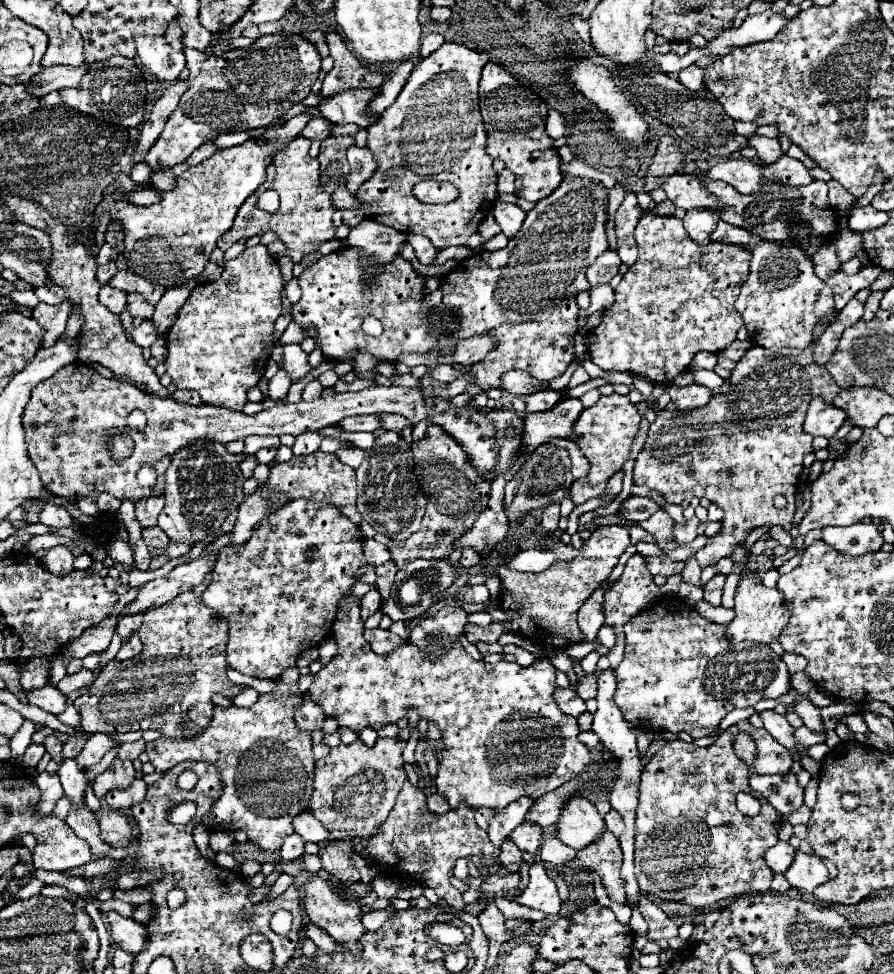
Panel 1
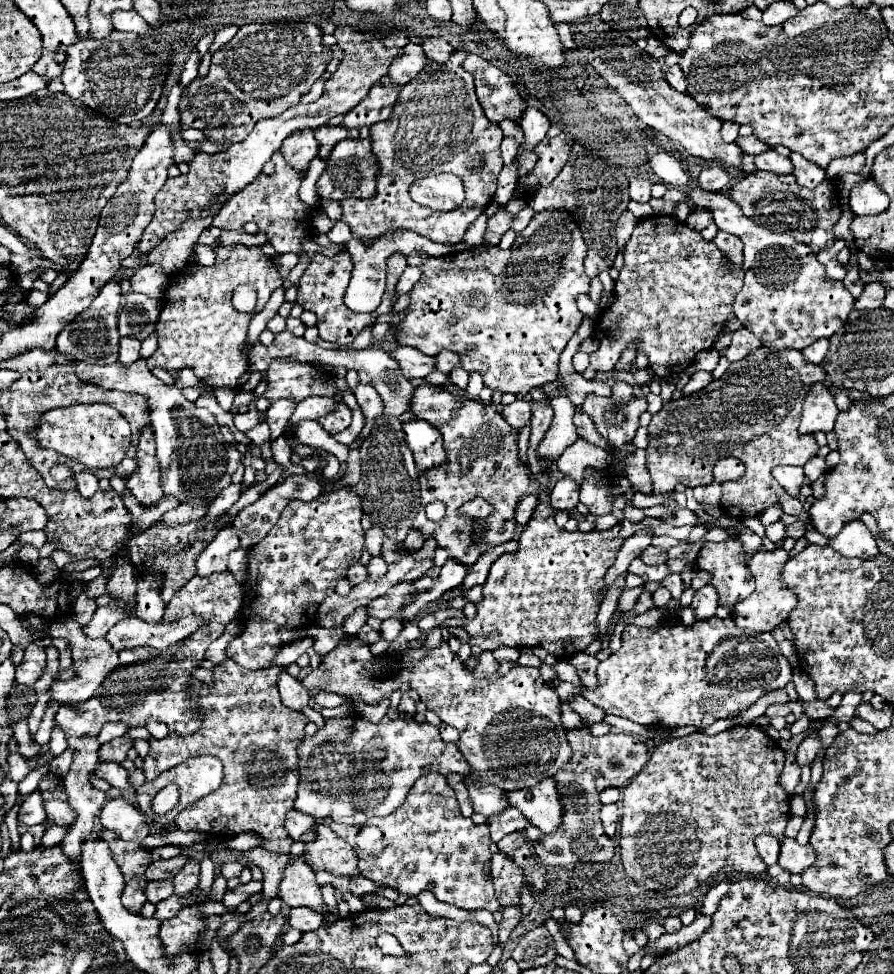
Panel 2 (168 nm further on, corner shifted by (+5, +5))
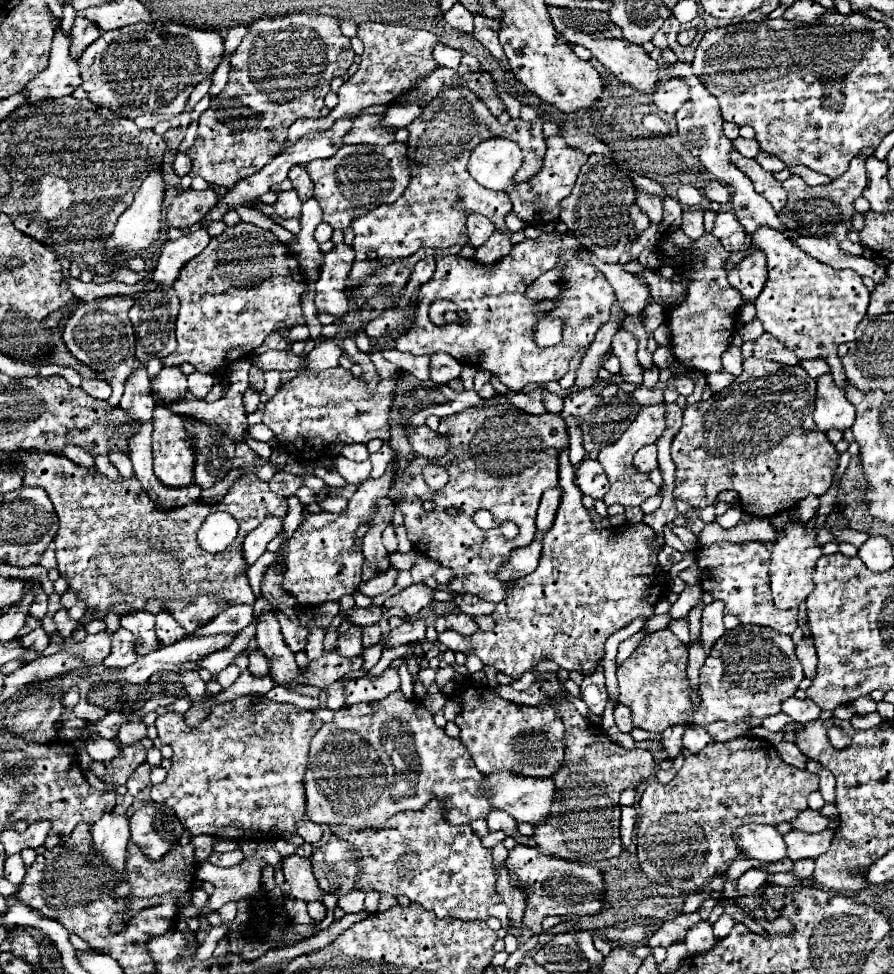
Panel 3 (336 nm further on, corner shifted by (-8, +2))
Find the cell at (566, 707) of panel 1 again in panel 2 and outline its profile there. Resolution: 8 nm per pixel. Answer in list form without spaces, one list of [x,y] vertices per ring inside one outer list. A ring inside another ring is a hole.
[[[573,695],[573,697],[567,701],[567,705],[569,705],[581,719],[587,719],[589,723],[593,723],[593,721],[601,721],[603,715],[605,715],[603,709],[591,705],[591,703],[589,703],[585,697],[581,697],[581,695]]]

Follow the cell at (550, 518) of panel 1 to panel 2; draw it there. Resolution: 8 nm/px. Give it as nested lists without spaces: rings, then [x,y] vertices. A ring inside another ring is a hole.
[[[563,477],[553,487],[549,503],[555,511],[565,511],[565,509],[577,507],[577,503],[579,503],[579,485],[571,477]]]

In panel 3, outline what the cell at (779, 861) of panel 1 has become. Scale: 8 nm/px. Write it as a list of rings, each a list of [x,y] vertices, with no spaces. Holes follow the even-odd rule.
[[[742,824],[732,832],[732,838],[740,852],[750,860],[780,862],[786,858],[782,834],[774,826]]]

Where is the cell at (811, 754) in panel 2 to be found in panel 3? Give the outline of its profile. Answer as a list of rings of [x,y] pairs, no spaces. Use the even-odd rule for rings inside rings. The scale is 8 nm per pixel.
[[[826,768],[820,772],[820,794],[824,798],[826,804],[834,804],[834,796],[836,796],[836,780],[832,776],[832,772],[828,772]]]

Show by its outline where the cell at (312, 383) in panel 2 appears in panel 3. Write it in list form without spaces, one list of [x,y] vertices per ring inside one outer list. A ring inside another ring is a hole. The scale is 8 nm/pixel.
[[[378,354],[372,358],[380,382],[374,392],[368,392],[366,380],[356,380],[350,370],[330,368],[324,372],[298,374],[296,378],[284,382],[276,396],[264,406],[264,424],[276,434],[280,446],[296,460],[310,460],[322,454],[330,444],[368,444],[378,438],[382,442],[390,440],[388,412],[392,408],[392,398],[396,394],[396,378],[402,370],[396,364]]]

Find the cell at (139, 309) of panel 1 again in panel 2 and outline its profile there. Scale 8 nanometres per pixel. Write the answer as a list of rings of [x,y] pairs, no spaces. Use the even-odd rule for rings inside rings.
[[[141,267],[129,279],[129,283],[137,293],[143,293],[147,297],[163,297],[169,285],[169,277],[159,271],[159,267]]]

